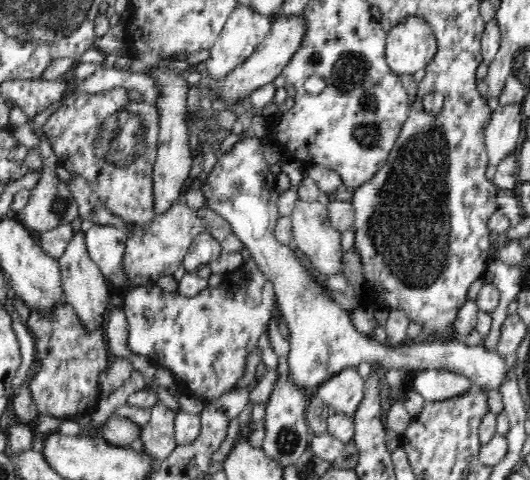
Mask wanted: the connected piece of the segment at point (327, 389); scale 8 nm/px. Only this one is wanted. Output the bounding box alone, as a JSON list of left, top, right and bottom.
[313,366,364,416]

